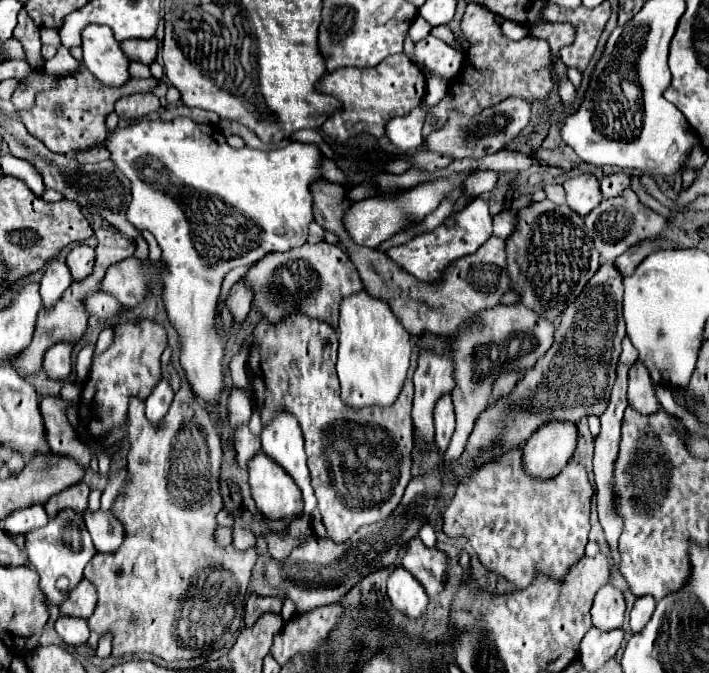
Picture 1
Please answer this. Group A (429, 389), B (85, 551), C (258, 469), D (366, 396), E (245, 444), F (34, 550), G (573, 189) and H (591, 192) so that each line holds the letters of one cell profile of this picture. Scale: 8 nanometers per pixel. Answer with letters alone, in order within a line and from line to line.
A
B F
C
D
E
G H

